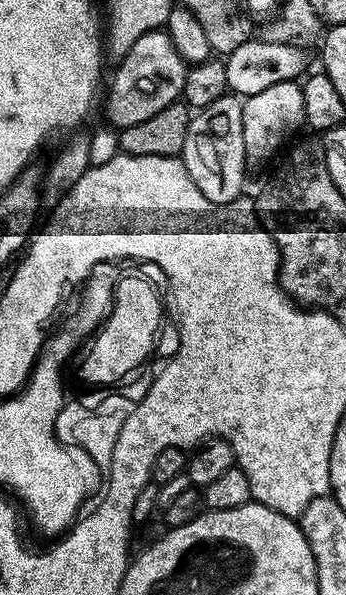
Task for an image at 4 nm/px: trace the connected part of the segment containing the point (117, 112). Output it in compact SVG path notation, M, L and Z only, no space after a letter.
M152 30L141 36L121 59L112 76L106 98L106 116L117 131L130 128L141 121L150 120L184 93L187 63L177 52L167 31Z

